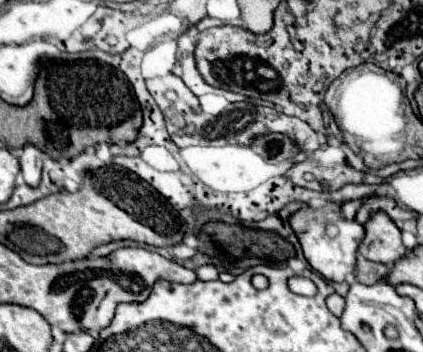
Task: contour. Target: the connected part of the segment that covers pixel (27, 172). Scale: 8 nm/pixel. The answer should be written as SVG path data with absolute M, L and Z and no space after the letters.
M26 143L22 147L22 155L20 155L20 167L22 167L22 177L28 185L36 187L40 183L40 171L42 171L42 153L36 145Z

